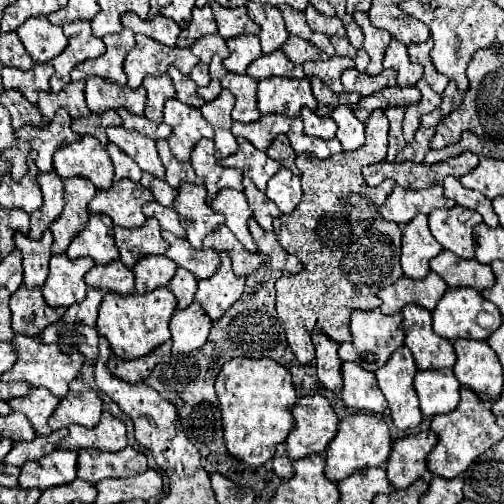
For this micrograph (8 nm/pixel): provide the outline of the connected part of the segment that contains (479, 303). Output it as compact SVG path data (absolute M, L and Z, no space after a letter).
M470 287L448 289L444 297L440 299L440 303L436 305L436 311L432 315L434 315L434 333L448 341L454 341L460 337L486 341L490 333L498 329L498 325L502 323L500 311L490 301L486 301L478 291L472 291Z

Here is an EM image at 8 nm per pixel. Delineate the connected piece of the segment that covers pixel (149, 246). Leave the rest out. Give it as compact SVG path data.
M148 219L144 227L124 229L114 227L116 245L120 249L120 261L132 269L146 255L162 255L168 249L168 243L160 235L160 225L156 219Z

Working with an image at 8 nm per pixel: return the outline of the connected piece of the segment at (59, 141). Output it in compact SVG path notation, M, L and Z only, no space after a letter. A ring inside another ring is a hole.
M58 111L56 119L52 119L52 123L48 123L46 127L24 127L24 131L16 133L16 137L20 141L28 141L30 147L38 153L36 167L42 173L48 173L54 169L54 165L52 165L54 151L80 139L80 135L76 135L70 129L70 123L72 123L72 119L68 119L68 115L64 115L64 111Z

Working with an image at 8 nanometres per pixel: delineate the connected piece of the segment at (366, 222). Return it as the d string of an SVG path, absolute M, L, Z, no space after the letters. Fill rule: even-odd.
M374 111L365 122L365 143L352 153L330 155L328 159L316 159L314 155L298 155L296 167L302 171L302 201L300 205L288 213L280 215L274 223L274 233L280 239L280 245L288 249L304 269L297 274L286 274L276 283L276 311L284 321L284 331L288 337L288 345L296 355L298 363L310 363L314 359L314 345L310 341L312 331L320 331L334 339L336 343L352 341L350 335L350 313L352 309L378 309L380 299L378 291L386 285L396 283L404 273L400 269L400 227L396 223L388 223L380 215L380 205L390 195L394 183L384 181L380 187L368 187L362 179L362 167L372 165L386 159L388 147L388 119L384 111Z

